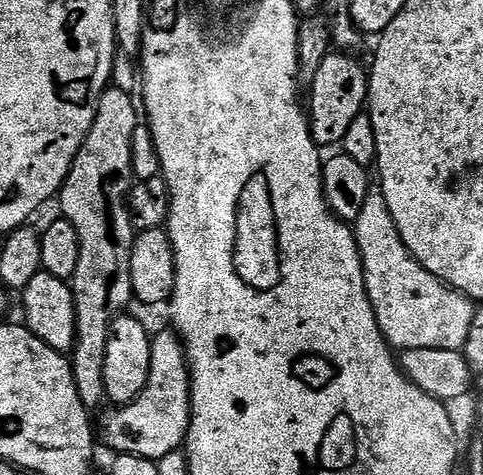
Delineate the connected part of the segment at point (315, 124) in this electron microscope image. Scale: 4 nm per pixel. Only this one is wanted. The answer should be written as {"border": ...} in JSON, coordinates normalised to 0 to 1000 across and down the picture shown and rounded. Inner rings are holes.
{"border":[[[687,109],[665,126],[665,143],[640,166],[644,181],[644,232],[640,223],[640,263],[654,307],[700,309],[710,297],[714,278],[723,278],[723,261],[754,238],[760,219],[762,149],[718,109]]]}

